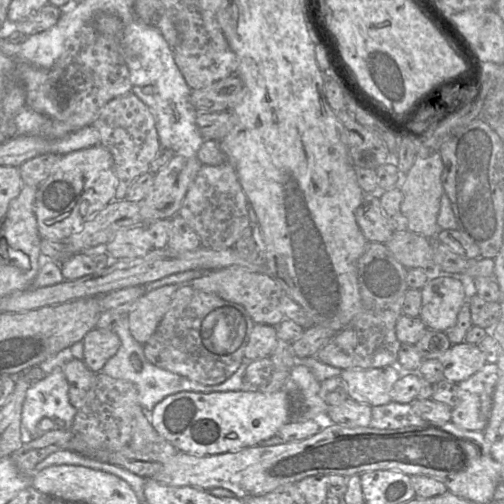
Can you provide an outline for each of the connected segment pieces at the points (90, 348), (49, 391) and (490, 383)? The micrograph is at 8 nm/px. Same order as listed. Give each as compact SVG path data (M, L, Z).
M92 329L83 338L83 362L94 373L102 370L105 363L120 347L118 335L109 330Z
M57 366L43 379L31 384L25 396L21 413L23 442L44 432L39 430L42 418L50 418L57 430L70 429L76 413L68 398L68 383Z
M487 362L478 372L459 382L458 404L452 408L451 422L467 431L483 432L490 417L498 379L497 363Z

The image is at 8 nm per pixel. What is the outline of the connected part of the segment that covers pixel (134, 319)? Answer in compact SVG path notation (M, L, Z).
M165 285L146 292L128 312L129 330L140 344L146 344L167 313L173 296L181 285Z

